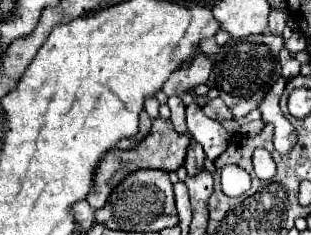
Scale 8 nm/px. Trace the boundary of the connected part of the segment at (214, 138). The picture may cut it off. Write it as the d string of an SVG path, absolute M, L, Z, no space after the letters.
M190 103L186 107L186 121L188 121L188 133L196 143L202 145L210 161L214 161L222 151L226 151L230 143L230 133L216 119L204 115L204 111L196 103Z

